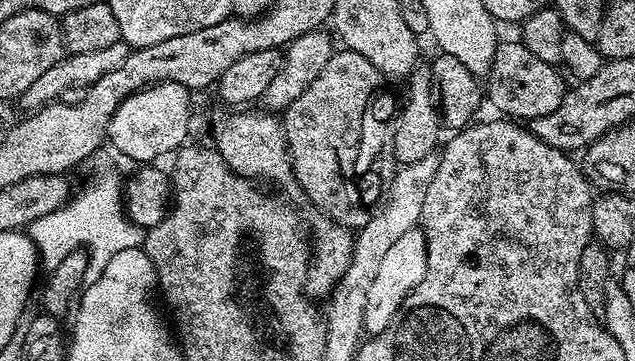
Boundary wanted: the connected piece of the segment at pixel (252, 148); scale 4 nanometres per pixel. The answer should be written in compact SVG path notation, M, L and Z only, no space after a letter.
M270 111L226 112L230 113L218 113L214 117L214 141L212 141L213 148L218 150L226 166L242 177L257 179L262 183L275 181L278 185L291 184L290 153L286 150L286 136L282 131L281 120Z

